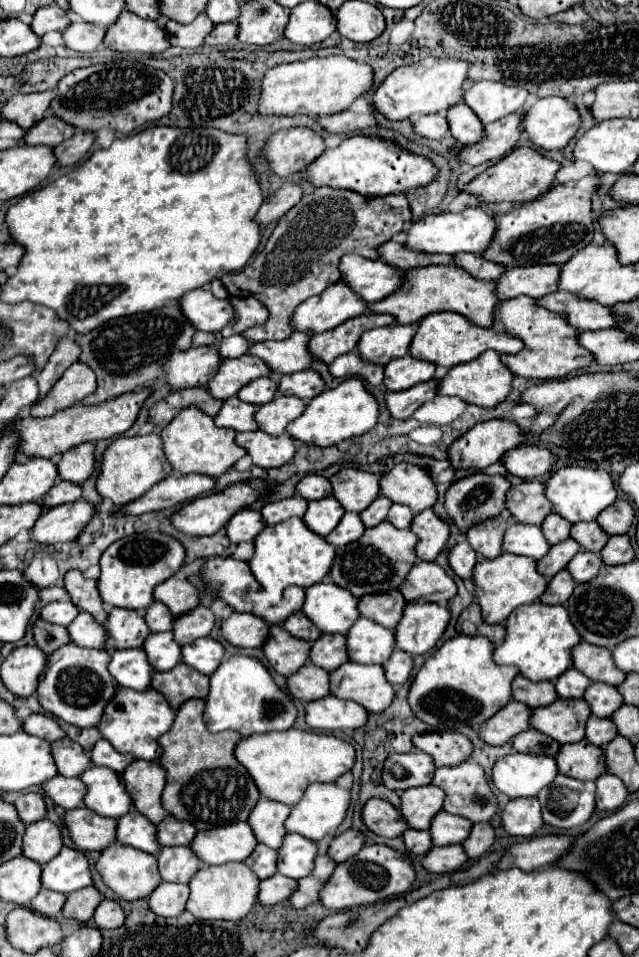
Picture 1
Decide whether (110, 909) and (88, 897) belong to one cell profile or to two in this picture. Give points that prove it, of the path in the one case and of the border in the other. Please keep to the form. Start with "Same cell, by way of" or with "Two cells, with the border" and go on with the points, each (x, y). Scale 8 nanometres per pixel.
Two cells, with the border (91, 923), (96, 908), (98, 908), (102, 900), (105, 900)

